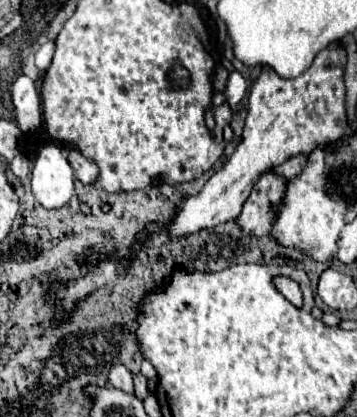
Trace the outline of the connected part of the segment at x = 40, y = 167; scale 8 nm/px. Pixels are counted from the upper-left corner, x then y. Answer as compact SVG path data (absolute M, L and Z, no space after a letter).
M47 144L39 150L31 170L31 190L43 208L63 208L73 196L73 178L73 170L59 146Z

